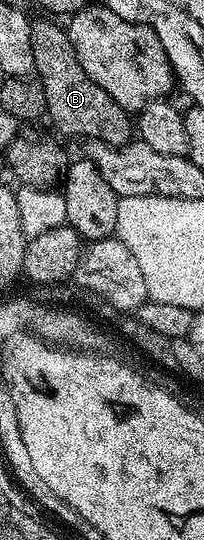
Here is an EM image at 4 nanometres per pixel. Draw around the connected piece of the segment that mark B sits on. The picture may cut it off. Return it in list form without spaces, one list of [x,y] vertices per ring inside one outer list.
[[[31,21],[31,42],[33,43],[33,63],[35,64],[34,76],[41,83],[45,91],[47,104],[47,117],[55,124],[59,133],[67,137],[83,137],[92,141],[104,141],[106,145],[126,145],[133,137],[133,117],[126,109],[112,99],[109,91],[97,87],[89,75],[85,75],[85,67],[77,59],[77,51],[73,51],[73,43],[69,39],[66,28],[62,24],[54,25],[51,21]]]

